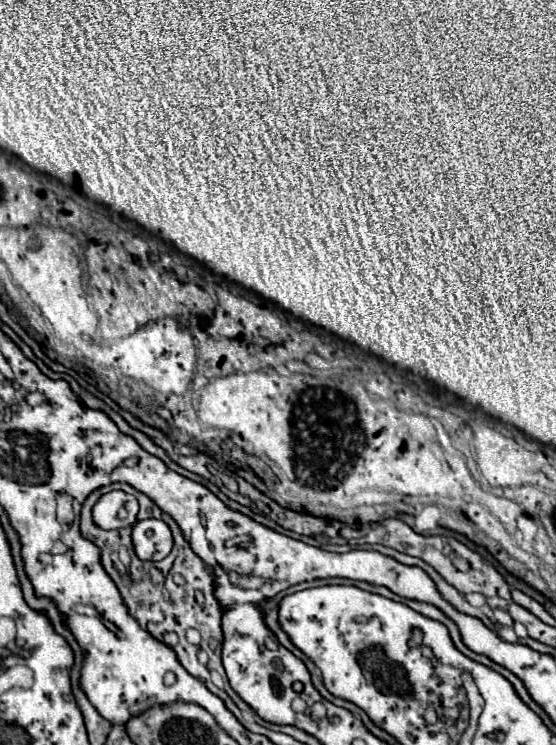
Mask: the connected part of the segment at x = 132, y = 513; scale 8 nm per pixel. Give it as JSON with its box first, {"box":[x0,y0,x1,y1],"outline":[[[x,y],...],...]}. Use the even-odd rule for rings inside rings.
{"box":[93,492,139,530],"outline":[[[109,492],[93,506],[93,520],[105,530],[127,528],[137,522],[139,502],[125,492]]]}

